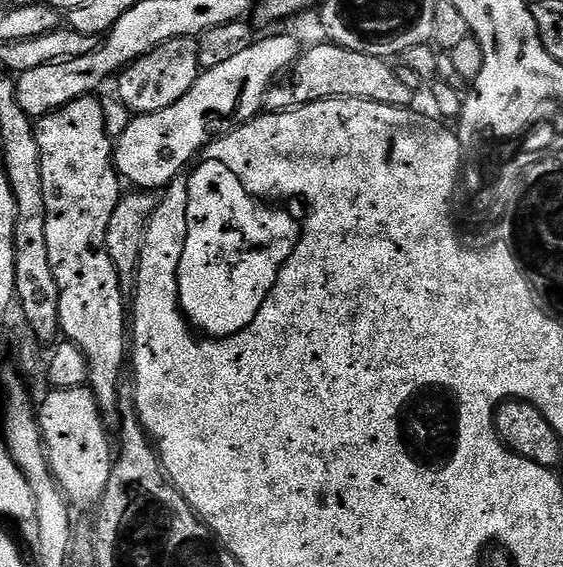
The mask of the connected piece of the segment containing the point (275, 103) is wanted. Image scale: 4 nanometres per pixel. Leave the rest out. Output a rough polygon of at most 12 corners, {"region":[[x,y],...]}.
{"region":[[330,42],[306,49],[263,99],[313,102],[412,103],[384,57]]}

